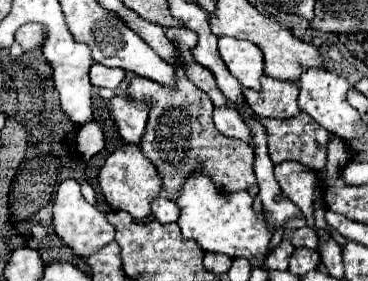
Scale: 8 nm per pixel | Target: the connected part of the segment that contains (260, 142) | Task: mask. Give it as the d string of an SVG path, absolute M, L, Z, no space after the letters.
M245 120L253 128L253 148L255 148L255 176L259 184L259 198L263 202L263 208L269 216L269 226L279 230L287 220L293 220L301 214L301 210L283 196L275 176L273 176L273 164L267 154L267 136L261 124L257 120Z

